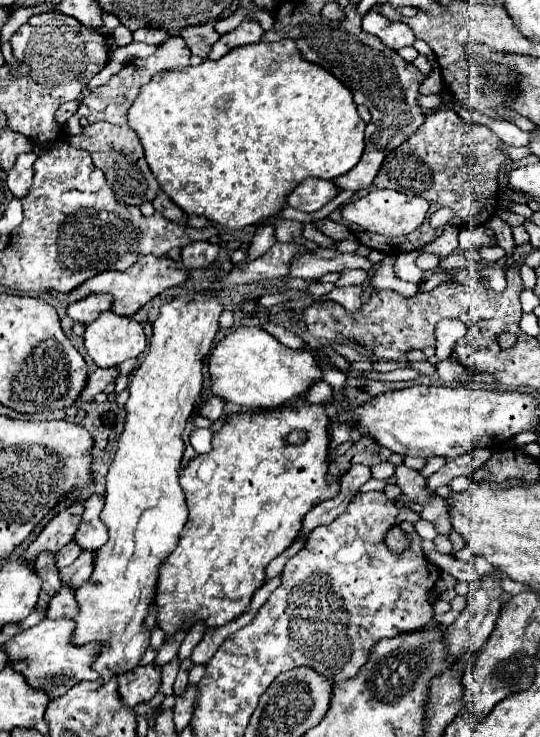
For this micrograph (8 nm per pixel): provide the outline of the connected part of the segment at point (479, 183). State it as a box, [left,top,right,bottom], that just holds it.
[372,106,508,230]

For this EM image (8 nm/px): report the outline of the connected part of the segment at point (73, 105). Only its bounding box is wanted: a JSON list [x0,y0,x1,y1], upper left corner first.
[56,102,78,126]

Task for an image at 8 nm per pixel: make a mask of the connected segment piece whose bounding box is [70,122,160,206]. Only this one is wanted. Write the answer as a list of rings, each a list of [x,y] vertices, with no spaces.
[[[110,122],[90,124],[84,128],[82,136],[70,136],[70,144],[76,148],[84,148],[92,154],[94,164],[106,172],[108,184],[112,184],[112,188],[116,190],[116,194],[122,202],[140,206],[144,200],[152,200],[156,196],[160,186],[158,186],[152,170],[148,168],[140,138],[128,124],[124,124],[124,126],[114,126]]]

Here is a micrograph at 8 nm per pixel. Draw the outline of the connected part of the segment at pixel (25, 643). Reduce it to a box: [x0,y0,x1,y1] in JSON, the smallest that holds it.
[4,616,102,698]

